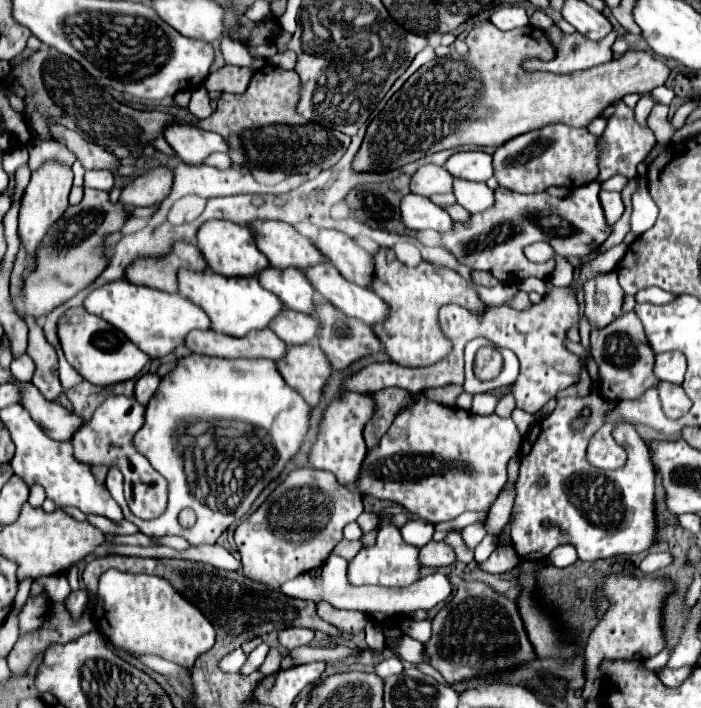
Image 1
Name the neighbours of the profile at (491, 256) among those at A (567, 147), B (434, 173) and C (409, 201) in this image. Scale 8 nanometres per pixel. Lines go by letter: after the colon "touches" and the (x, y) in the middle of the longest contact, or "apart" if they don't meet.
A: touches (520, 192)
B: apart
C: touches (449, 228)

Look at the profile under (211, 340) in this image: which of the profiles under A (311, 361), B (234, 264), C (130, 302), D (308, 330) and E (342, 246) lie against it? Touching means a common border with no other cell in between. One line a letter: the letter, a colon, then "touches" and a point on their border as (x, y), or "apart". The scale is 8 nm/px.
A: touches (283, 355)
B: apart
C: touches (192, 330)
D: touches (278, 336)
E: apart

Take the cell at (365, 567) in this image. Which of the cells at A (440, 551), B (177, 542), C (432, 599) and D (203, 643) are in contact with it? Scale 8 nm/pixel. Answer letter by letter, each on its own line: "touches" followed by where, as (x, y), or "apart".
A: touches (418, 560)
B: apart
C: touches (375, 585)
D: apart

